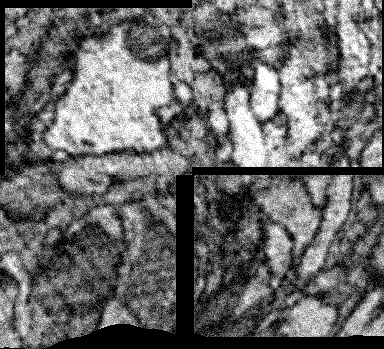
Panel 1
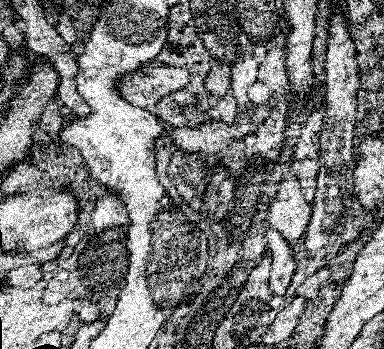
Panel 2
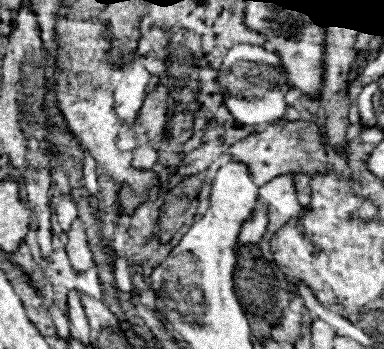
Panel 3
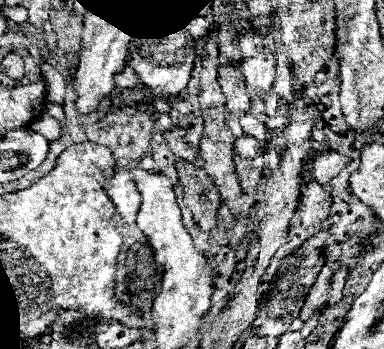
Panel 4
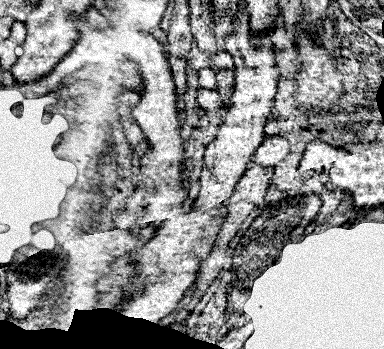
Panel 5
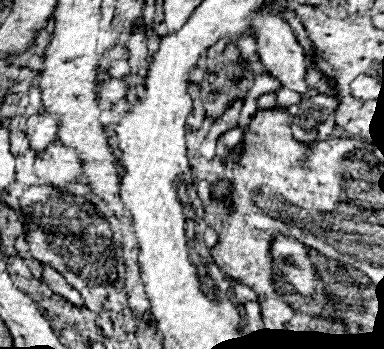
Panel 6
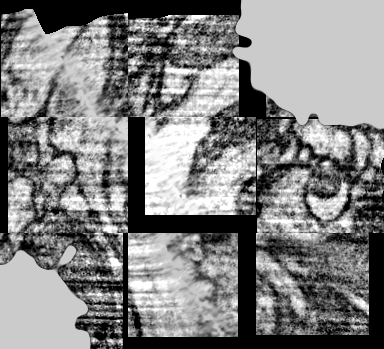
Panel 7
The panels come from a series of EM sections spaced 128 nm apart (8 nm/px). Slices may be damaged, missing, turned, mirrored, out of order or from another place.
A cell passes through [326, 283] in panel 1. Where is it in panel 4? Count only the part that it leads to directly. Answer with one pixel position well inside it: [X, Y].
[339, 279]

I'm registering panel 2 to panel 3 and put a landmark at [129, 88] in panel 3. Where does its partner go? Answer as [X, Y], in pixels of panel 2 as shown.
[247, 39]

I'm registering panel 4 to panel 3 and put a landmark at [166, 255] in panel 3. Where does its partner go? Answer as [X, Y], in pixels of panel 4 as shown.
[213, 258]

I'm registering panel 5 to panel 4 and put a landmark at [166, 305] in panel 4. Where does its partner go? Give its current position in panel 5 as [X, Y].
[132, 239]

